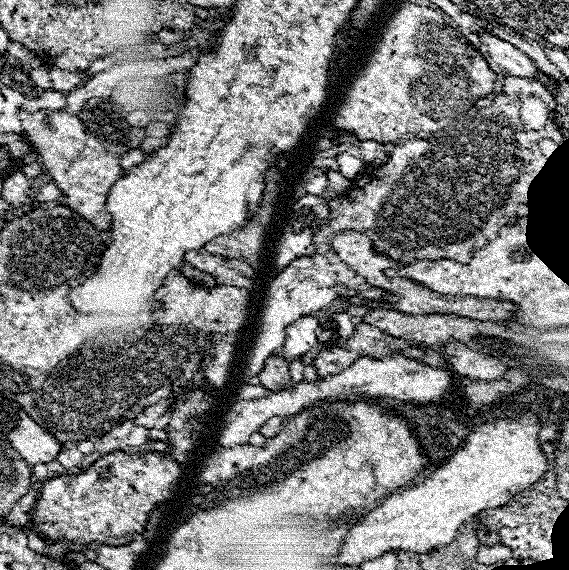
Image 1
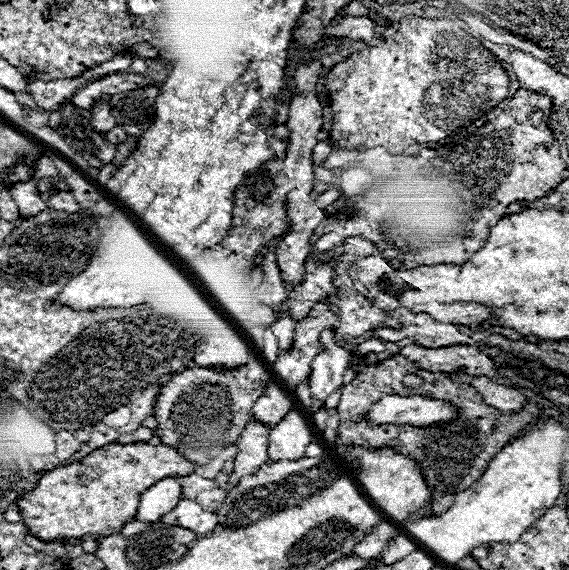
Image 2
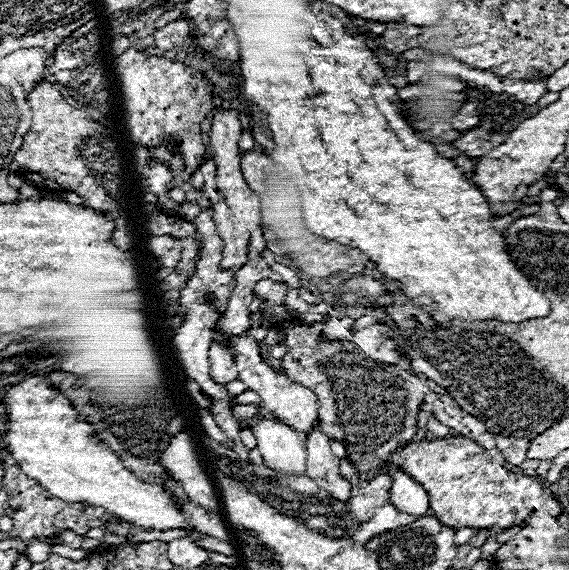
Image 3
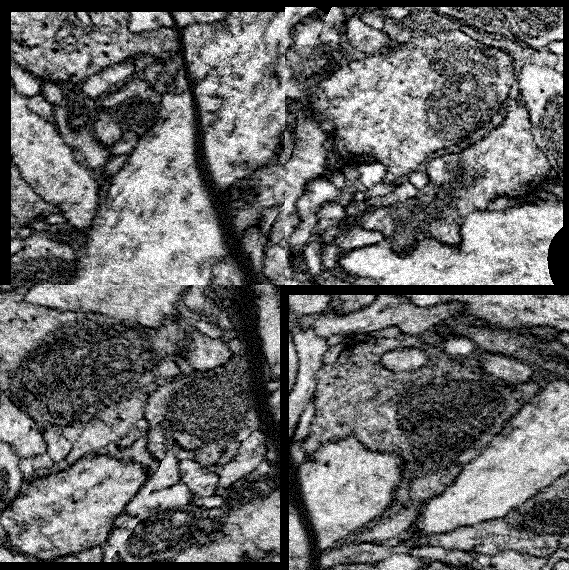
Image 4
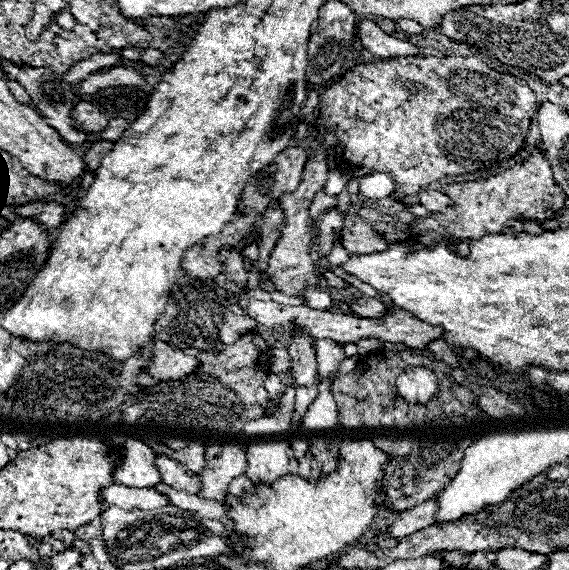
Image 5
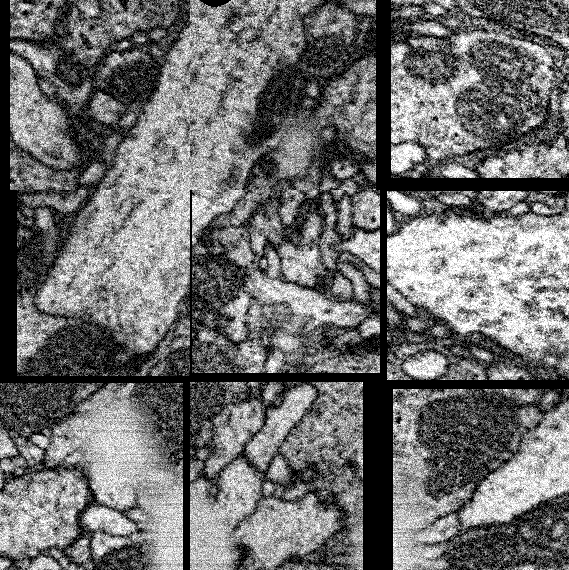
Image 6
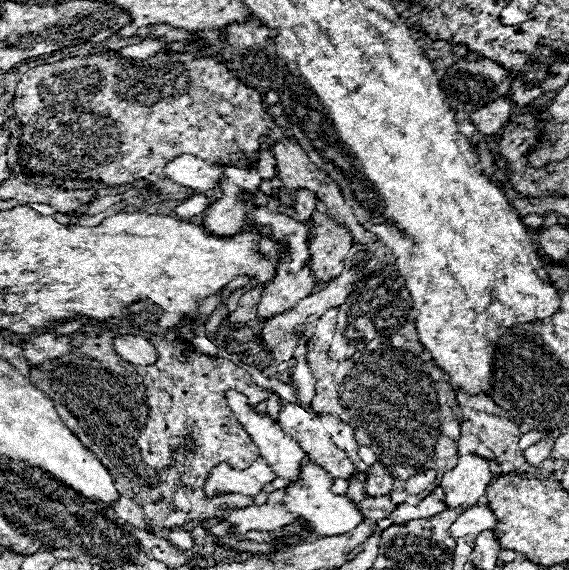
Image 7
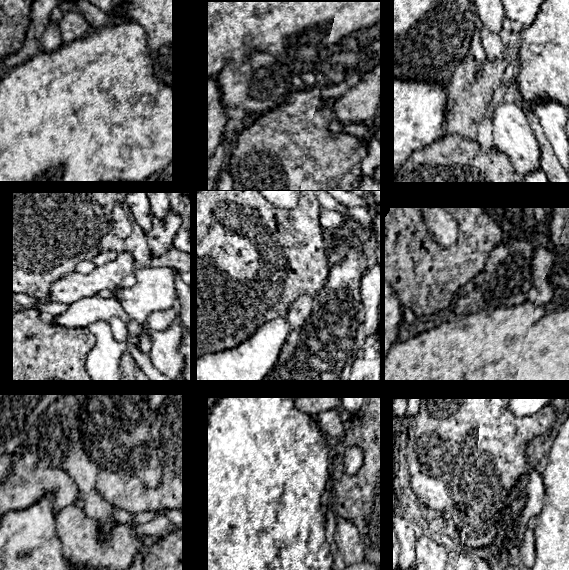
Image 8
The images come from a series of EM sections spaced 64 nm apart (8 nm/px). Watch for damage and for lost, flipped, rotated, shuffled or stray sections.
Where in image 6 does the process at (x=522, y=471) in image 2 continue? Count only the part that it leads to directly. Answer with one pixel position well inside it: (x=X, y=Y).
(x=562, y=456)

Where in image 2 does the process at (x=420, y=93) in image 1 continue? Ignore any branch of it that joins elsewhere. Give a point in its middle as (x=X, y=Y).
(x=426, y=80)

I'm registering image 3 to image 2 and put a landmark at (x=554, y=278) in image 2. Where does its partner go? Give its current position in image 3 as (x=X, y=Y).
(x=23, y=270)

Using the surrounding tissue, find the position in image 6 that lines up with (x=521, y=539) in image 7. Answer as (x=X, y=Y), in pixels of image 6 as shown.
(x=43, y=537)

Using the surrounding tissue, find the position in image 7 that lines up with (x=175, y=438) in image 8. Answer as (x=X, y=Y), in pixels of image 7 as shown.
(x=371, y=369)

